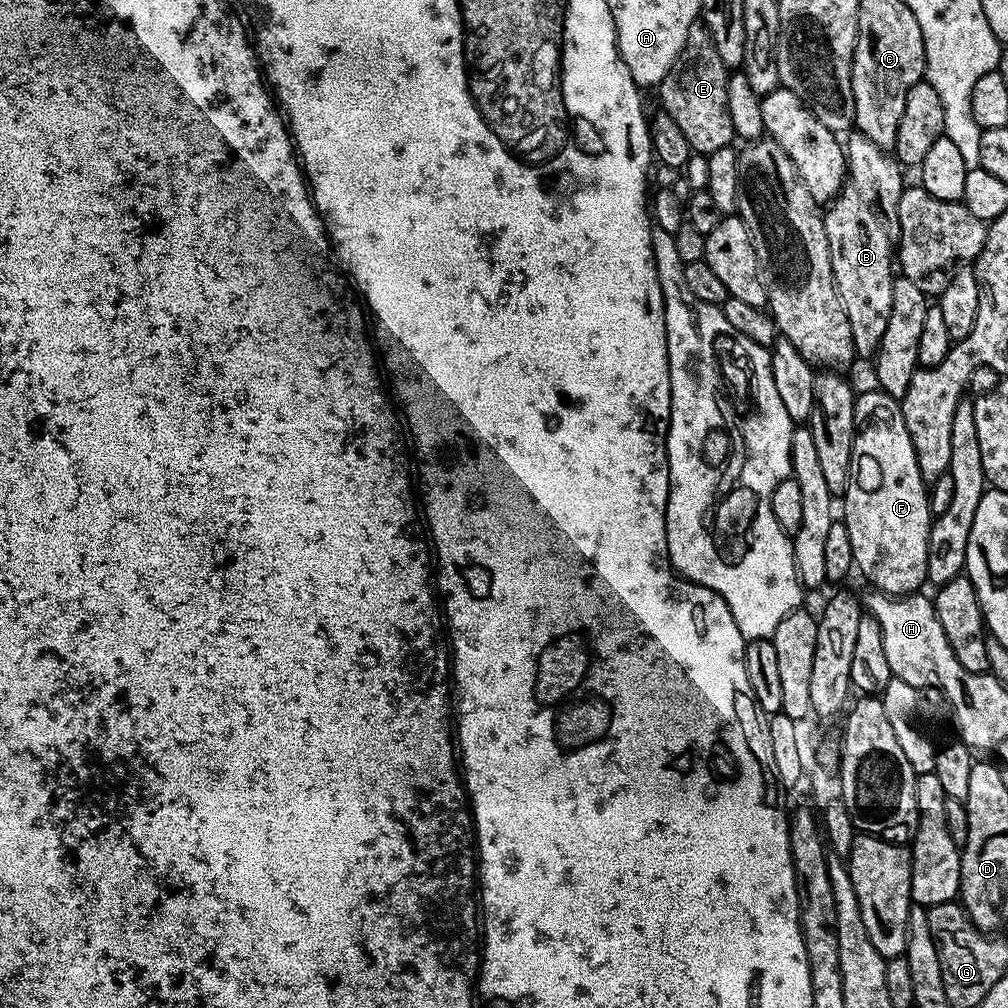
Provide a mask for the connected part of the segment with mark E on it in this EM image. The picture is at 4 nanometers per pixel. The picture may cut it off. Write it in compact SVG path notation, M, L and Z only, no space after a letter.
M696 19L686 34L684 48L678 54L674 66L658 85L663 111L674 118L678 130L682 130L686 142L693 153L707 154L722 150L733 143L734 133L730 122L728 105L728 77L730 70L722 62L718 50L714 47L714 38L703 20Z

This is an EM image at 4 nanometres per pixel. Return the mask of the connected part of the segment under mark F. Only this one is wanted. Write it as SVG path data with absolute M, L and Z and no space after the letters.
M879 390L873 392L860 392L856 397L856 437L850 450L850 478L848 488L842 494L844 500L844 513L842 519L846 530L850 530L850 543L854 545L854 565L869 580L871 587L878 592L885 592L888 596L910 596L921 591L920 587L925 587L928 571L926 570L926 546L928 545L928 535L932 529L933 515L932 509L928 507L930 492L926 487L926 481L918 470L918 462L914 454L914 446L910 442L910 434L906 430L906 422L902 418L900 402L895 400L890 394Z

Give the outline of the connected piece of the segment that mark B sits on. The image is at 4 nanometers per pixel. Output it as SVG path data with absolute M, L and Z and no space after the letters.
M850 186L841 188L839 196L827 205L824 229L826 242L830 246L830 266L838 298L842 302L842 310L846 310L846 322L850 324L850 338L854 342L856 356L871 357L886 332L886 322L890 322L890 306L894 298L893 241L870 206L858 198L858 190Z

